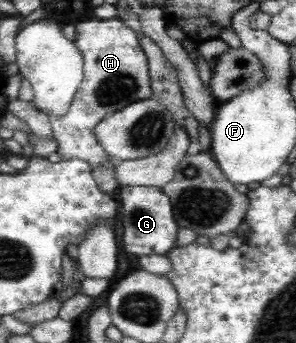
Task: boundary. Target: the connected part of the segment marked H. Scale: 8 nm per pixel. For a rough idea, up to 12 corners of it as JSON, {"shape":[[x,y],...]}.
{"shape":[[119,18],[74,26],[82,83],[50,116],[60,160],[111,159],[106,116],[152,97],[148,59]]}

